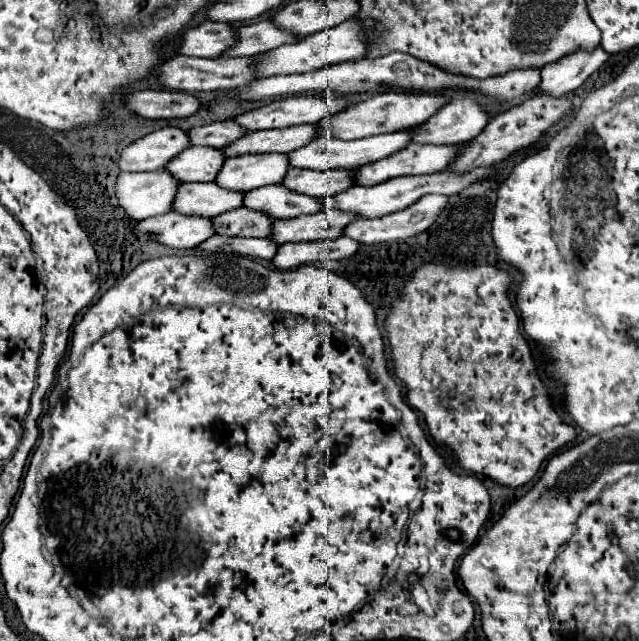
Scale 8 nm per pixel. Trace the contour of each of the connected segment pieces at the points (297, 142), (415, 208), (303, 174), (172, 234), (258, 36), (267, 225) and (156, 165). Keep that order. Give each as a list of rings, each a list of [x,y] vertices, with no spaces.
[[[314,125],[286,127],[282,131],[252,131],[236,143],[224,147],[226,157],[244,155],[244,153],[290,153],[298,147],[304,147],[314,139]]]
[[[424,195],[414,205],[394,215],[382,219],[356,219],[344,229],[344,235],[366,245],[418,235],[434,225],[434,219],[438,219],[442,207],[446,207],[446,199],[446,195]]]
[[[290,169],[284,177],[282,185],[286,185],[292,191],[312,195],[312,197],[326,197],[326,195],[338,195],[338,191],[348,191],[348,187],[354,187],[350,183],[350,175],[354,175],[358,169],[342,169],[342,171],[298,171]]]
[[[178,211],[144,219],[138,229],[174,249],[198,247],[214,235],[214,231],[210,231],[210,219],[198,219],[198,215],[178,215]]]
[[[260,21],[254,25],[244,25],[238,29],[236,45],[224,53],[224,57],[250,57],[264,51],[272,51],[282,43],[296,43],[298,35],[286,35],[280,27],[274,27],[270,21]]]
[[[238,207],[234,211],[226,211],[226,215],[216,215],[212,223],[220,235],[270,237],[274,219],[270,219],[270,215],[258,215],[258,211],[246,211],[246,207]]]
[[[178,127],[158,129],[122,151],[122,171],[158,171],[164,169],[170,159],[190,147],[190,137]]]

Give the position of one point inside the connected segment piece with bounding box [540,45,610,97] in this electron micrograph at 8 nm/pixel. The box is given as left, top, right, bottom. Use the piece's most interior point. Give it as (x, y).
(570, 72)

